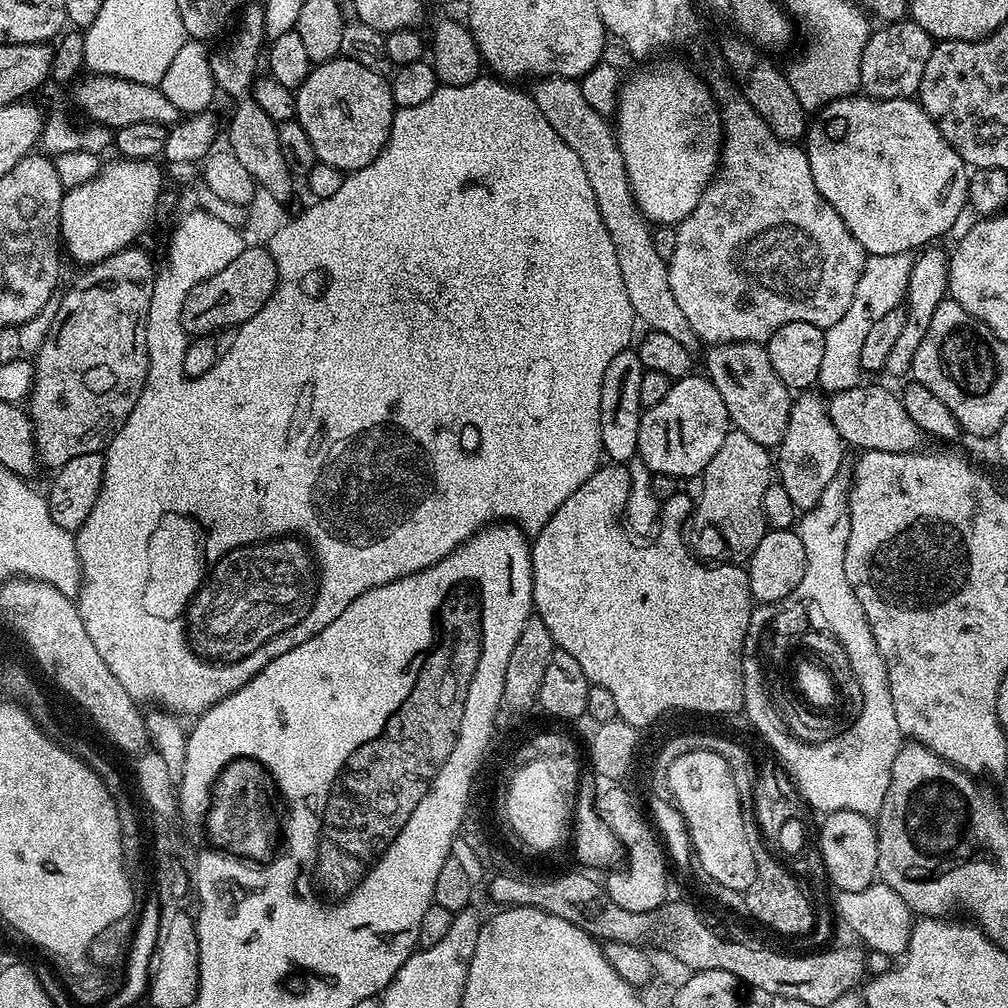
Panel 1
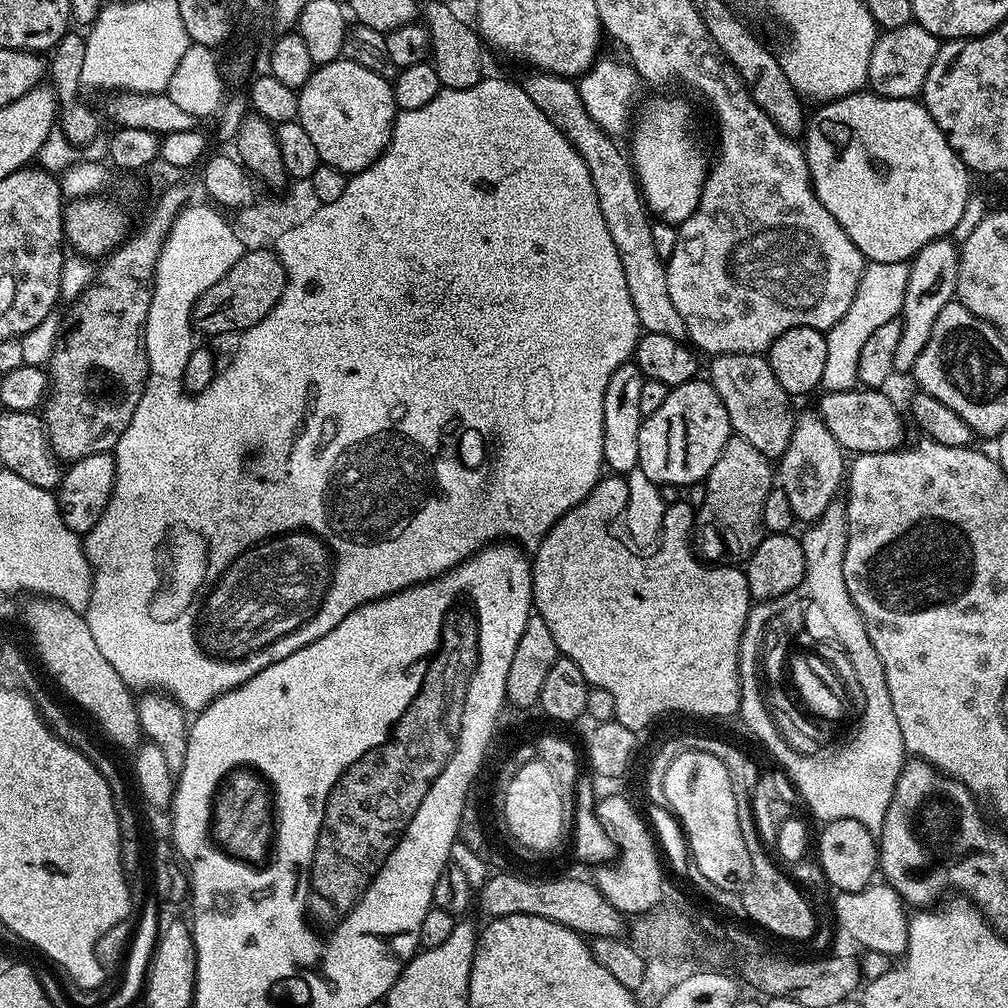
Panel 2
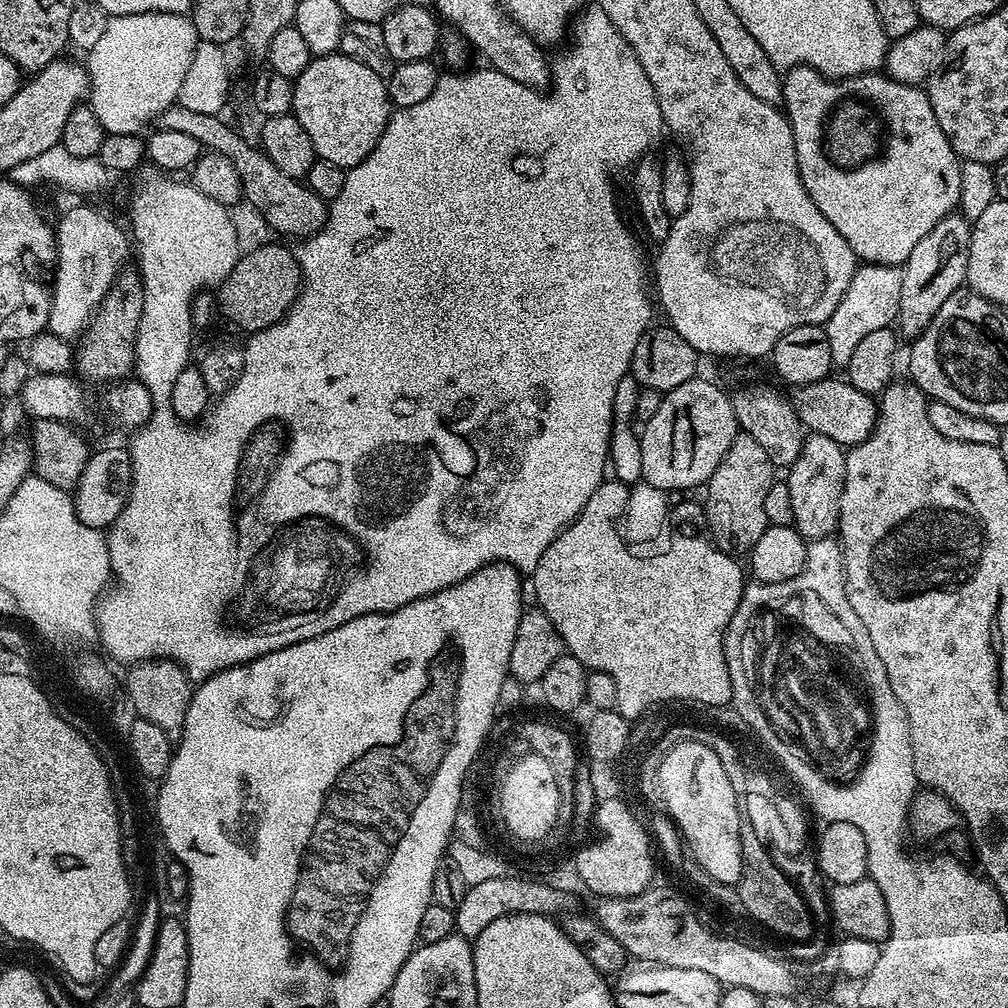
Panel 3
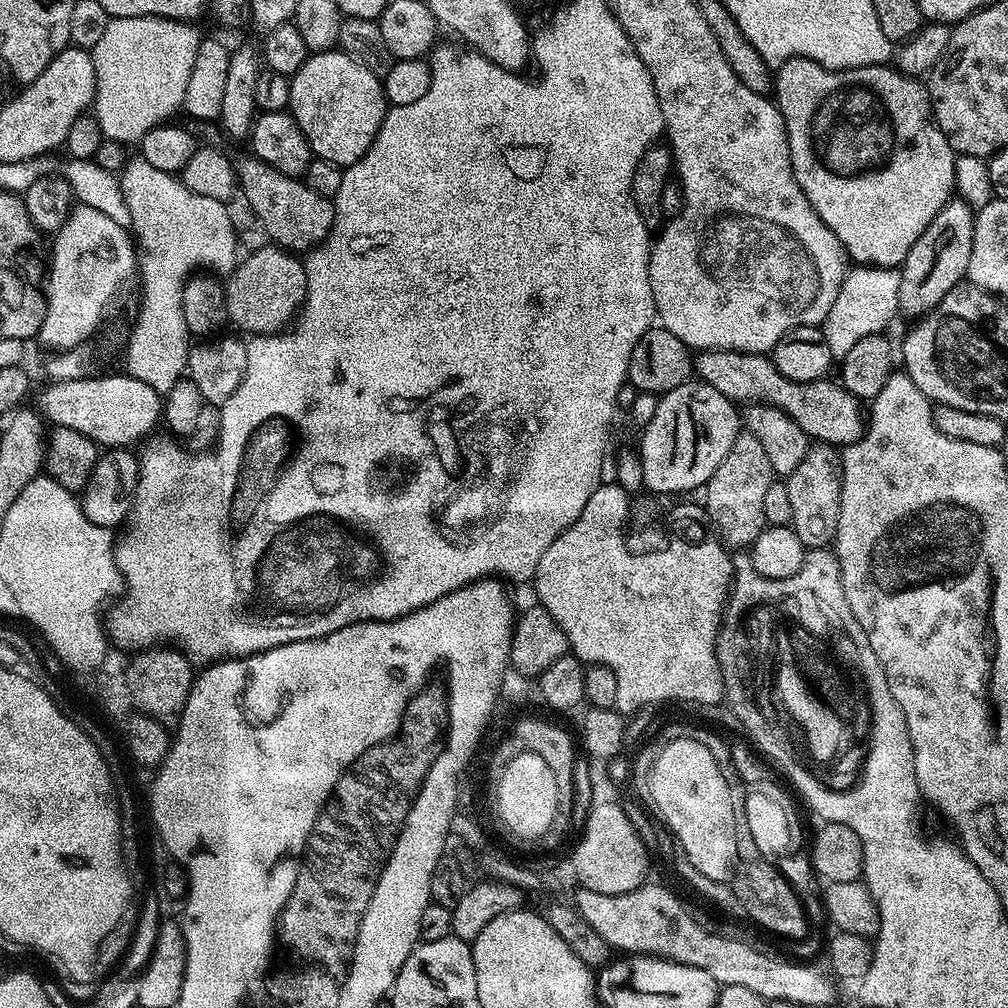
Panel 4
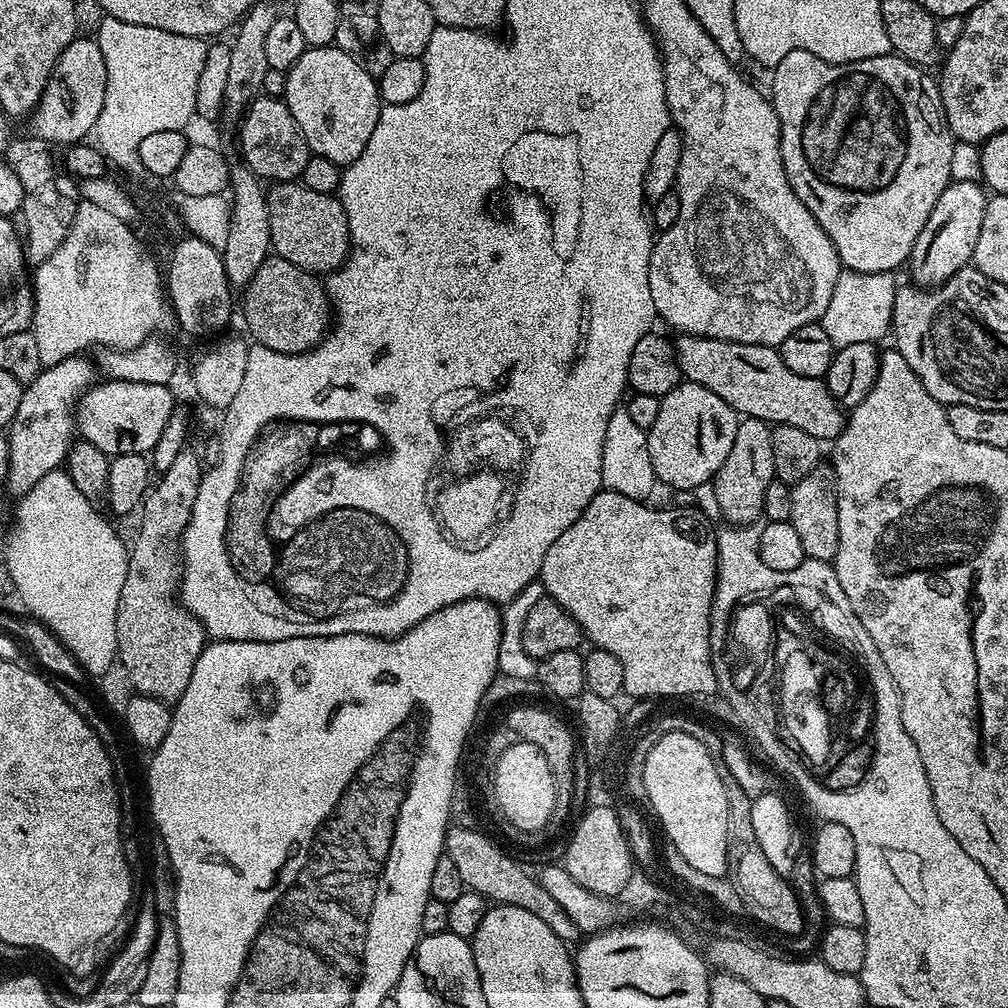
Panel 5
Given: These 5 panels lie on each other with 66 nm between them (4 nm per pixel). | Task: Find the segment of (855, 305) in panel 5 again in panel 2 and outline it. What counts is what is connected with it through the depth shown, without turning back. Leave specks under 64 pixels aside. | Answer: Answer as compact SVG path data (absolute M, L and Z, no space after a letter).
M905 261L869 263L858 282L858 290L850 308L826 335L826 370L822 370L822 388L824 392L841 392L858 384L858 354L862 346L882 326L882 322L899 317L906 298L908 264Z

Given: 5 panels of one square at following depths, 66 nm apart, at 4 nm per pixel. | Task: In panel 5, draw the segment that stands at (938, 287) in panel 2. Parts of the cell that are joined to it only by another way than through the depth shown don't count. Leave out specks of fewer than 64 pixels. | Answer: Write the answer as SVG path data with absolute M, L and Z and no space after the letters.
M953 180L942 190L922 234L912 247L912 254L906 261L906 268L912 271L911 283L925 290L938 288L946 283L954 273L972 264L974 246L978 246L978 233L982 230L982 218L986 214L989 197L977 182L958 182Z

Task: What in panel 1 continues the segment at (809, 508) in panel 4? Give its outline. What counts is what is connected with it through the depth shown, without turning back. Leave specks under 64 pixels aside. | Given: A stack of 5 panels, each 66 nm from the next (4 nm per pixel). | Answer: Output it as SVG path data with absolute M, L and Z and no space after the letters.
M801 391L790 406L790 422L778 445L780 461L776 464L780 471L778 482L786 494L790 494L790 502L794 502L796 509L812 508L818 498L822 498L822 490L826 490L826 486L830 486L833 478L842 471L843 464L840 463L844 460L844 451L845 442L838 430L834 430L834 422L828 413L828 400L819 391Z

